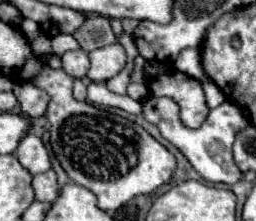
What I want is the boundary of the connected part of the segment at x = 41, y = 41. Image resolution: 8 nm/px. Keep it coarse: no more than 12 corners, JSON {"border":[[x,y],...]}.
{"border":[[45,35],[31,43],[37,55],[51,53],[51,39]]}

